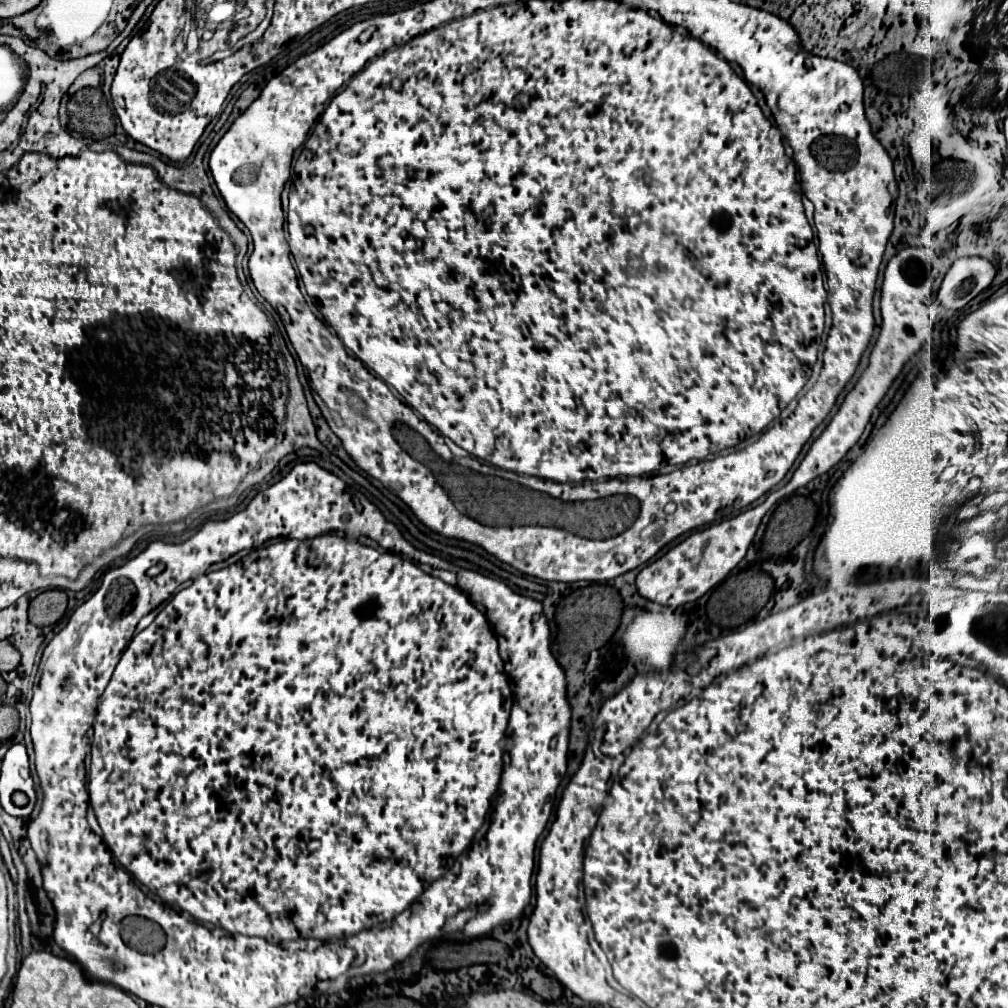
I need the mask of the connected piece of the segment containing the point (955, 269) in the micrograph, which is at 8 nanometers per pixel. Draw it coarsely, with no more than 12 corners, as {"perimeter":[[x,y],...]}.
{"perimeter":[[962,257],[938,291],[942,307],[958,311],[992,283],[986,259]]}

